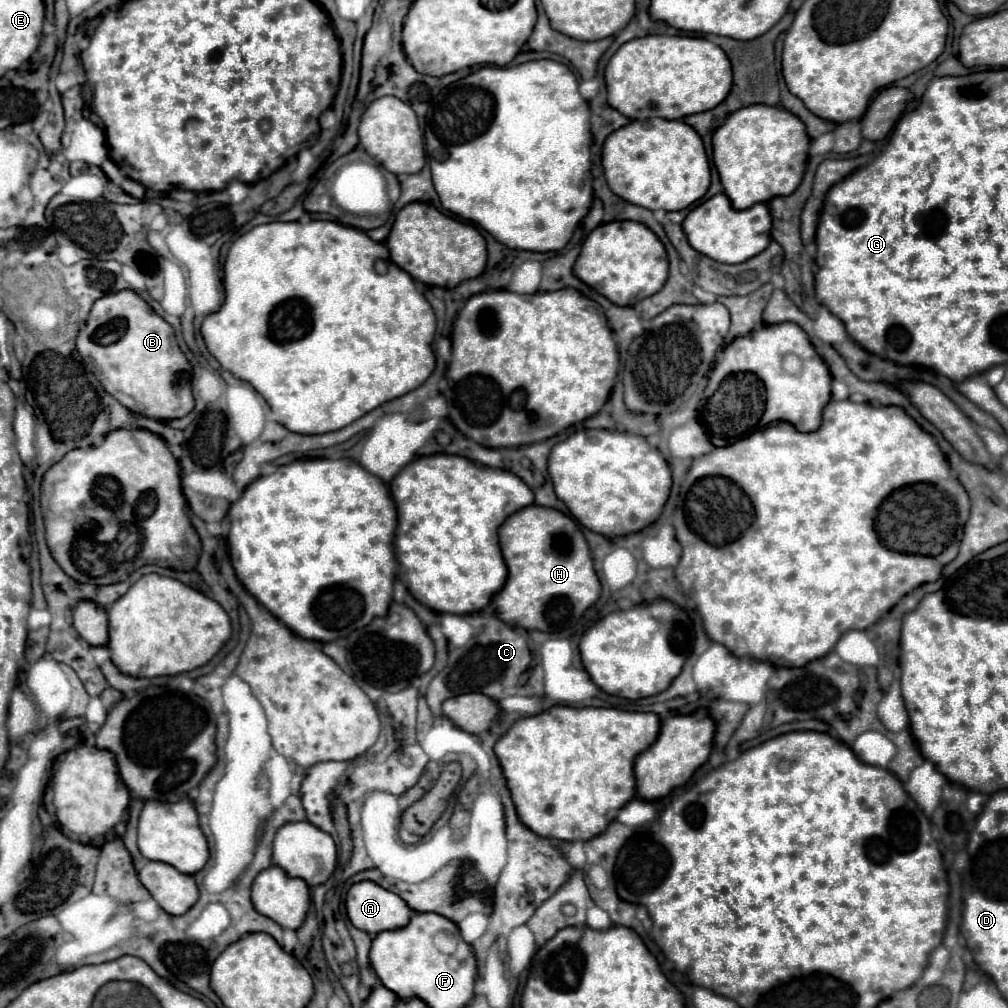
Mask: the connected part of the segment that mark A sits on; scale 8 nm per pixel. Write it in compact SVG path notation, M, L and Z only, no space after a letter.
M370 880L358 882L348 890L346 912L350 922L368 934L402 928L412 916L412 910L400 896Z

